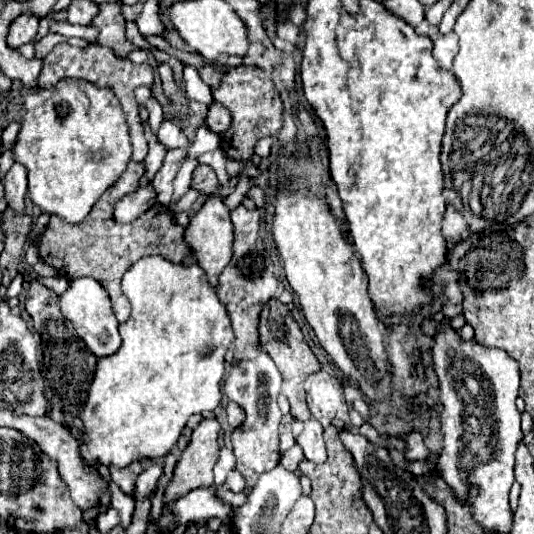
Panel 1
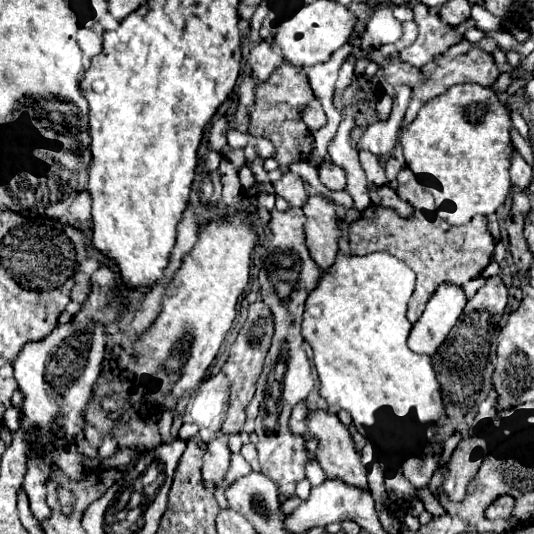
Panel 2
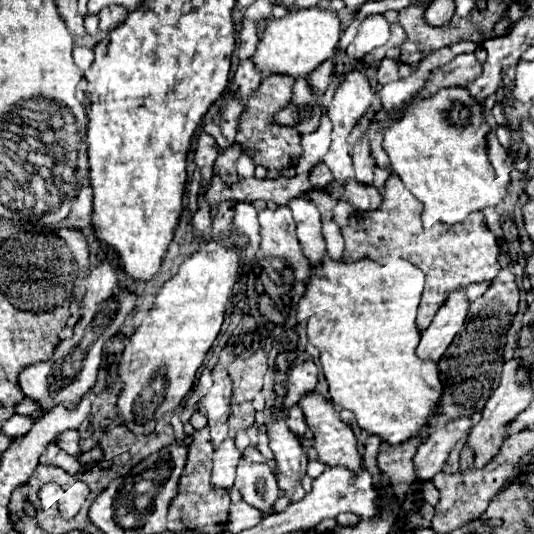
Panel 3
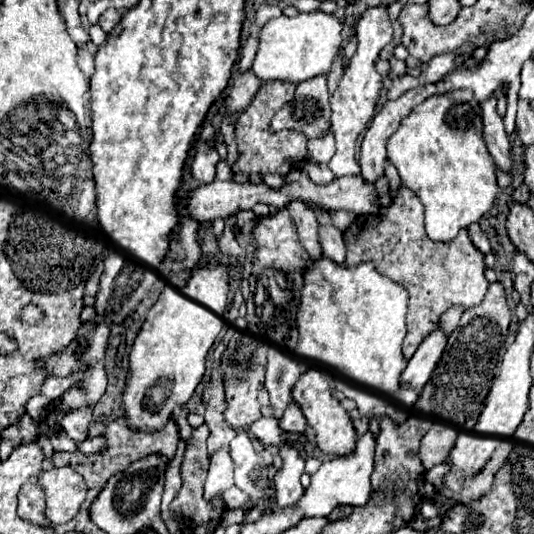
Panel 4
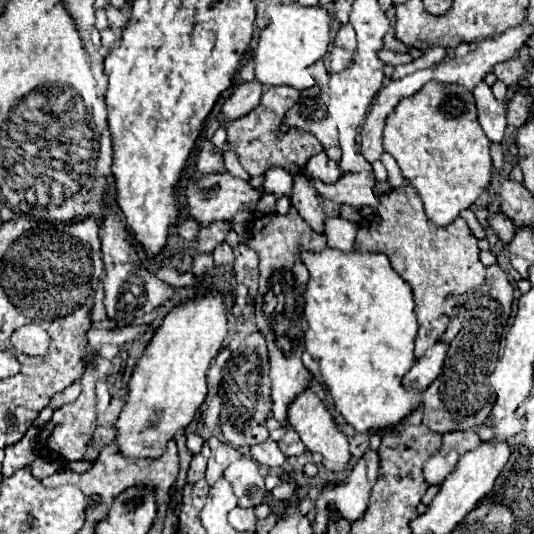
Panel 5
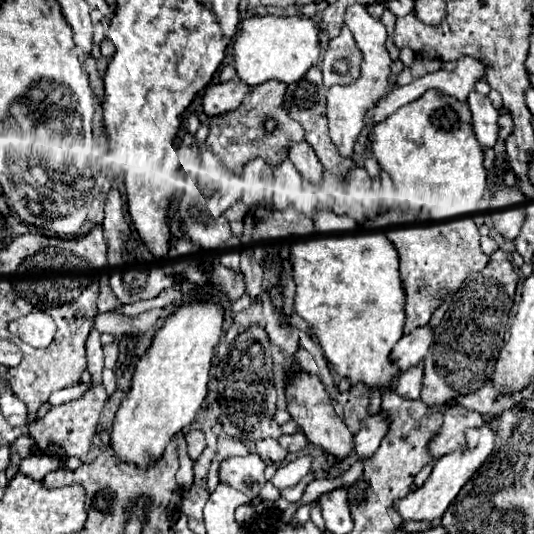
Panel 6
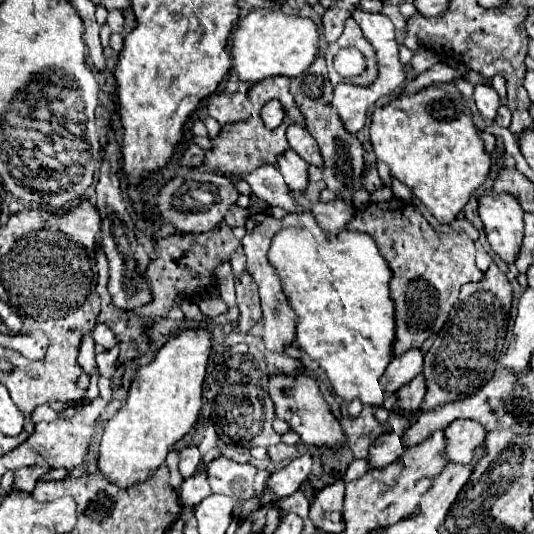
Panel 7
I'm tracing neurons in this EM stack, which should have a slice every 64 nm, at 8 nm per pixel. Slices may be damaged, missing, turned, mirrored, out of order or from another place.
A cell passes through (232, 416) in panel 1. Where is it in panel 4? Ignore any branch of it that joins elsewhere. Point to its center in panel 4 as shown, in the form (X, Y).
(293, 420)

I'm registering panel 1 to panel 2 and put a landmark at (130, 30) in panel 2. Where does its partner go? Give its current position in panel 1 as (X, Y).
(406, 37)

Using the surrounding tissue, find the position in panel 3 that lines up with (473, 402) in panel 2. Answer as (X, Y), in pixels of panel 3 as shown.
(481, 399)

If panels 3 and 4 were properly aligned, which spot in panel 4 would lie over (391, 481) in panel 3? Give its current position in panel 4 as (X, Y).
(389, 475)

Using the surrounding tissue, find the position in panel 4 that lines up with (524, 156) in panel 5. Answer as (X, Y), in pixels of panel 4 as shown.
(527, 169)

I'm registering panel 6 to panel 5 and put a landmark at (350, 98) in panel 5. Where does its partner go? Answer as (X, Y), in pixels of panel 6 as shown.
(346, 105)

